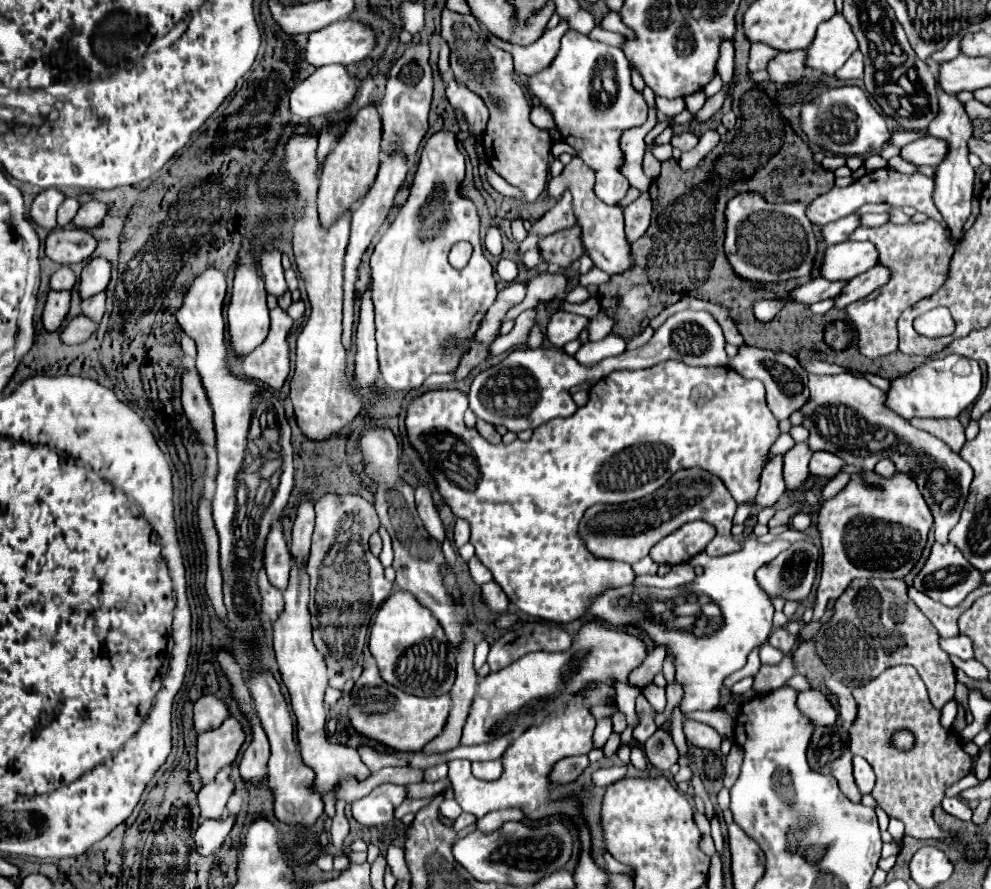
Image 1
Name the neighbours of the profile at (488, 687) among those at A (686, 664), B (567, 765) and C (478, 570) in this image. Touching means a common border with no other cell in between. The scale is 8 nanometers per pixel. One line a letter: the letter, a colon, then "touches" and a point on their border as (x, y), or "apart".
A: touches (600, 619)
B: apart
C: apart

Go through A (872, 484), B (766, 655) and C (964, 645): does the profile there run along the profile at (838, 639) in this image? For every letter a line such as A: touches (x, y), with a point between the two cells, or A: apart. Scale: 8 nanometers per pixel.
A: touches (865, 578)
B: apart
C: touches (942, 648)

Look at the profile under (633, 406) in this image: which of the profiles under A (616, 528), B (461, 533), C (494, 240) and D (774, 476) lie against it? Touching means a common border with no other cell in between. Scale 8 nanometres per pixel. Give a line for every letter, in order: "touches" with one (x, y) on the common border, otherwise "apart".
A: touches (642, 498)
B: touches (468, 525)
C: apart
D: touches (759, 481)

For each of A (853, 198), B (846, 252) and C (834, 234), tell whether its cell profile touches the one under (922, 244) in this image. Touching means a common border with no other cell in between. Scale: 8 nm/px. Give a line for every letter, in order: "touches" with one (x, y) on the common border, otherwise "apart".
A: touches (935, 219)
B: touches (871, 242)
C: touches (854, 232)

